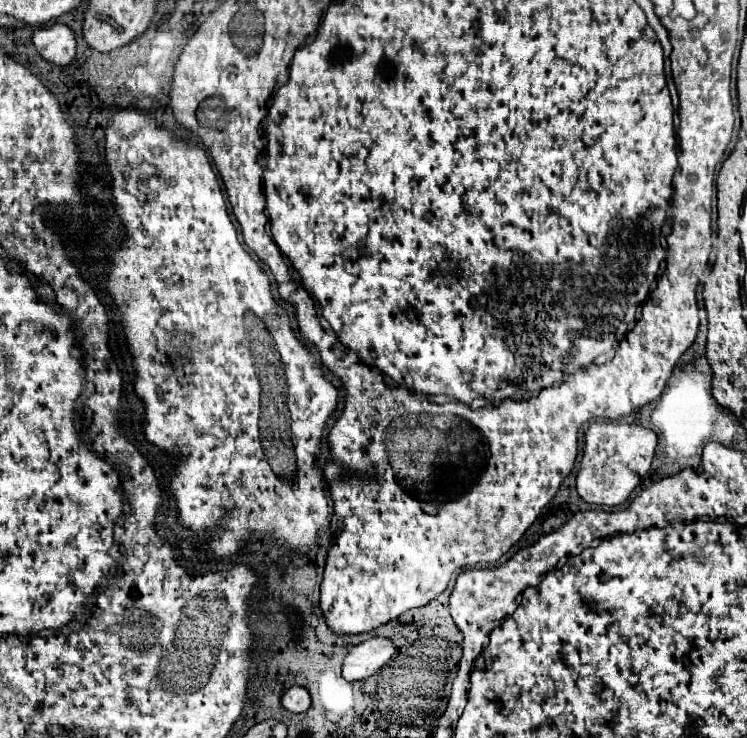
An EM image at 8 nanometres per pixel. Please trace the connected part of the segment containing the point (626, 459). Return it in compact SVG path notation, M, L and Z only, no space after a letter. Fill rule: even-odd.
M595 421L585 433L585 453L577 475L579 495L593 505L621 505L651 469L659 435L641 425Z

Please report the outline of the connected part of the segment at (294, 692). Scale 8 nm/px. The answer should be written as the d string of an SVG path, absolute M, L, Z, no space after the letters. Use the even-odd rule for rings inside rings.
M295 685L281 697L281 703L293 713L305 713L311 707L311 695L307 693L307 689Z

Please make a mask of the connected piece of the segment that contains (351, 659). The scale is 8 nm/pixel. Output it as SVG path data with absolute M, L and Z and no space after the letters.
M373 637L355 645L343 663L343 677L347 681L363 681L381 669L395 653L395 645L387 637Z

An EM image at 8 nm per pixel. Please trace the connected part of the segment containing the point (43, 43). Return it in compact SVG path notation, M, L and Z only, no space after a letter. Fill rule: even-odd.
M61 23L37 29L33 33L33 43L39 55L45 61L51 61L55 65L69 65L77 51L75 33L67 25L61 25Z

